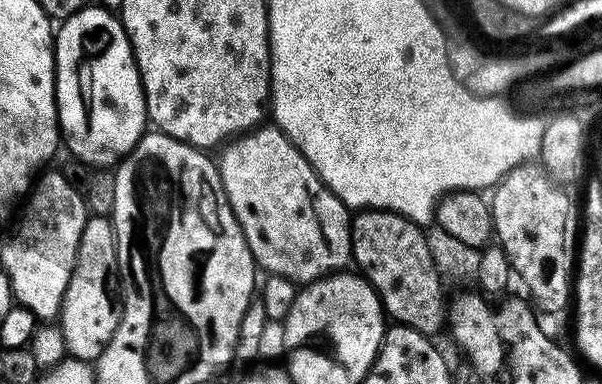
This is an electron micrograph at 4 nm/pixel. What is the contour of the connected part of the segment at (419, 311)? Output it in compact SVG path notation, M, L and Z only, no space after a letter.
M359 210L352 215L351 221L352 261L355 266L357 262L356 269L381 297L381 306L385 309L386 315L396 325L410 326L430 336L437 336L440 330L444 331L447 326L447 309L445 310L445 290L441 287L443 275L431 256L431 248L427 248L426 231L410 218L390 210Z

